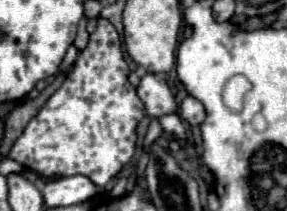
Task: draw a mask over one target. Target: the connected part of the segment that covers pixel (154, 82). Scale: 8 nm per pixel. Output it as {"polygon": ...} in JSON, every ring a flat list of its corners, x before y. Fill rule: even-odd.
{"polygon":[[146,74,140,80,140,86,136,90,138,90,138,96,144,102,146,112,150,116,160,118,164,114,172,114,172,112,178,110,176,100,170,92,170,86,166,84,166,80,162,80,156,74]]}

